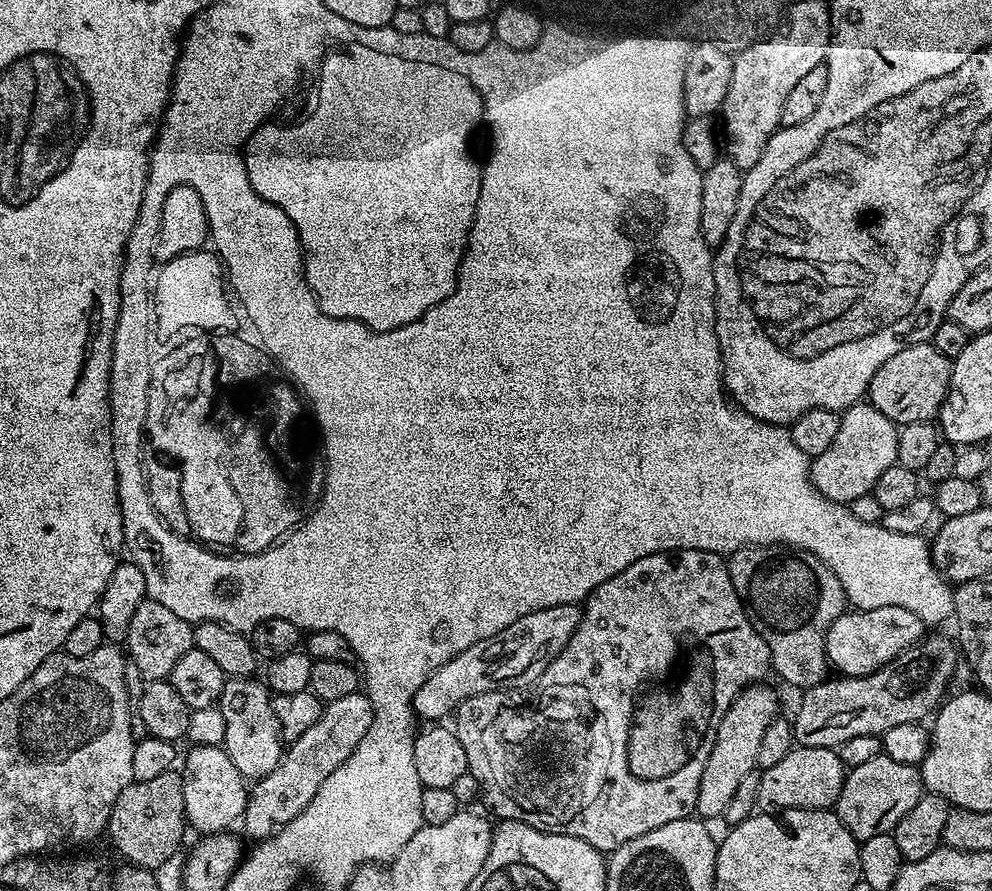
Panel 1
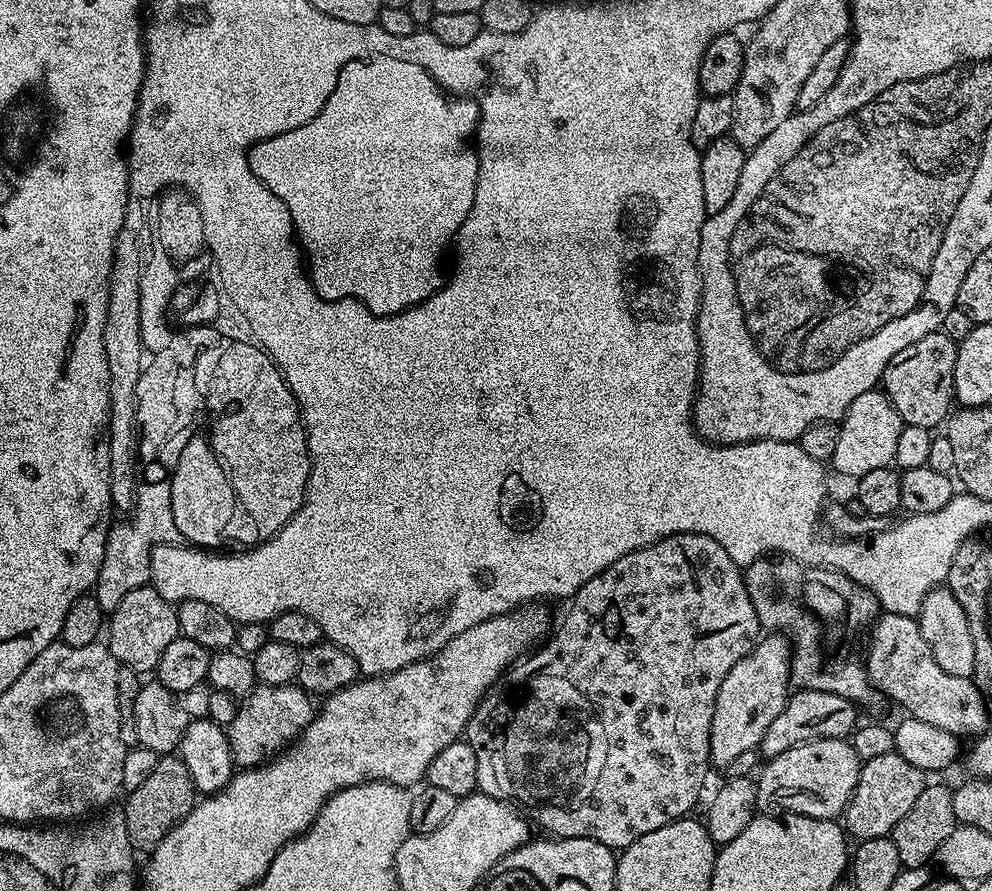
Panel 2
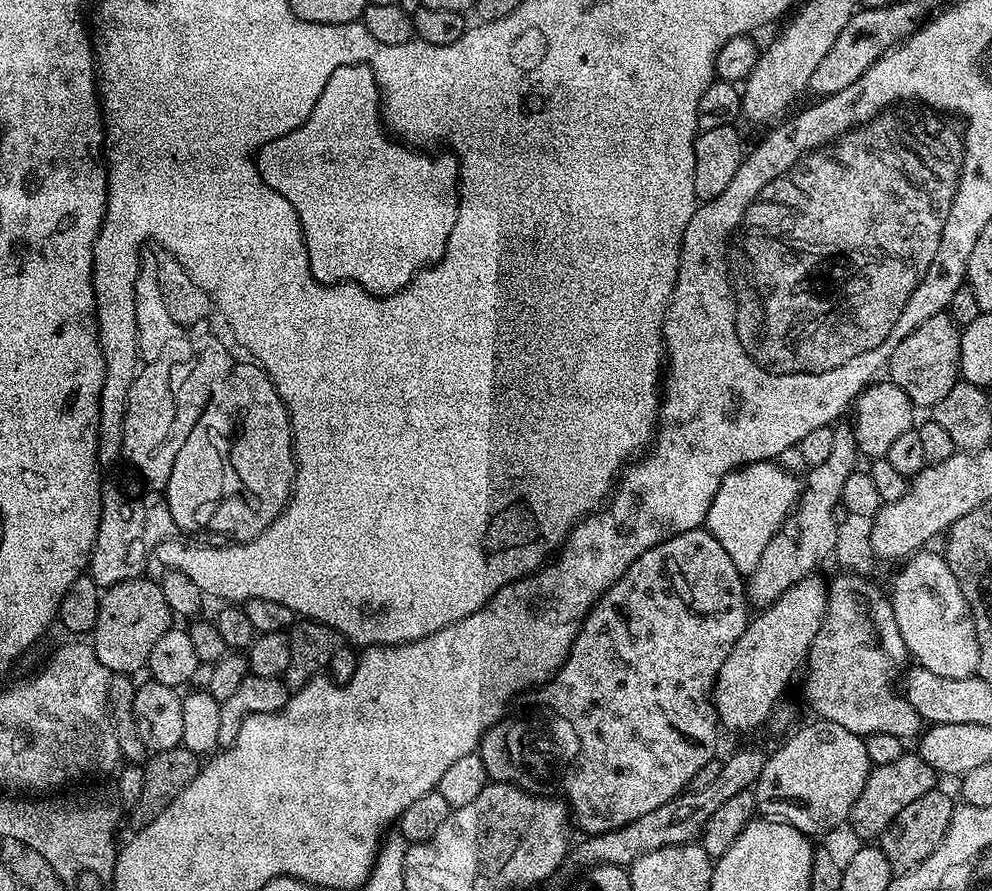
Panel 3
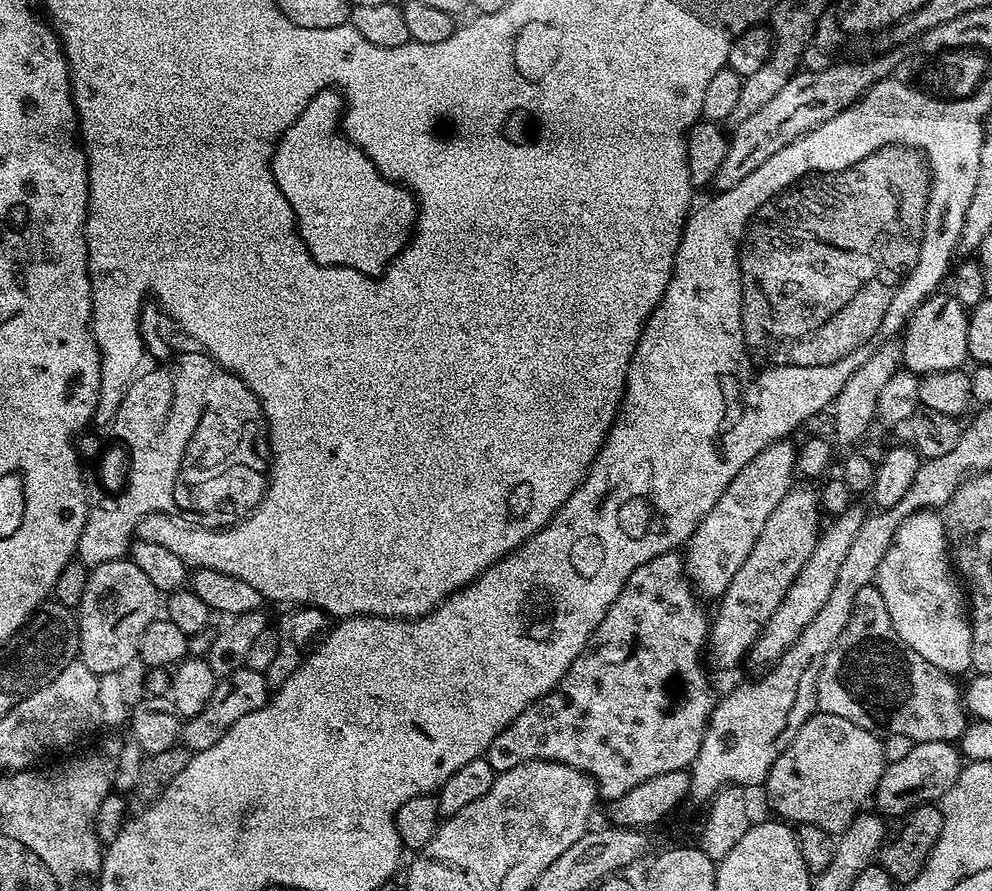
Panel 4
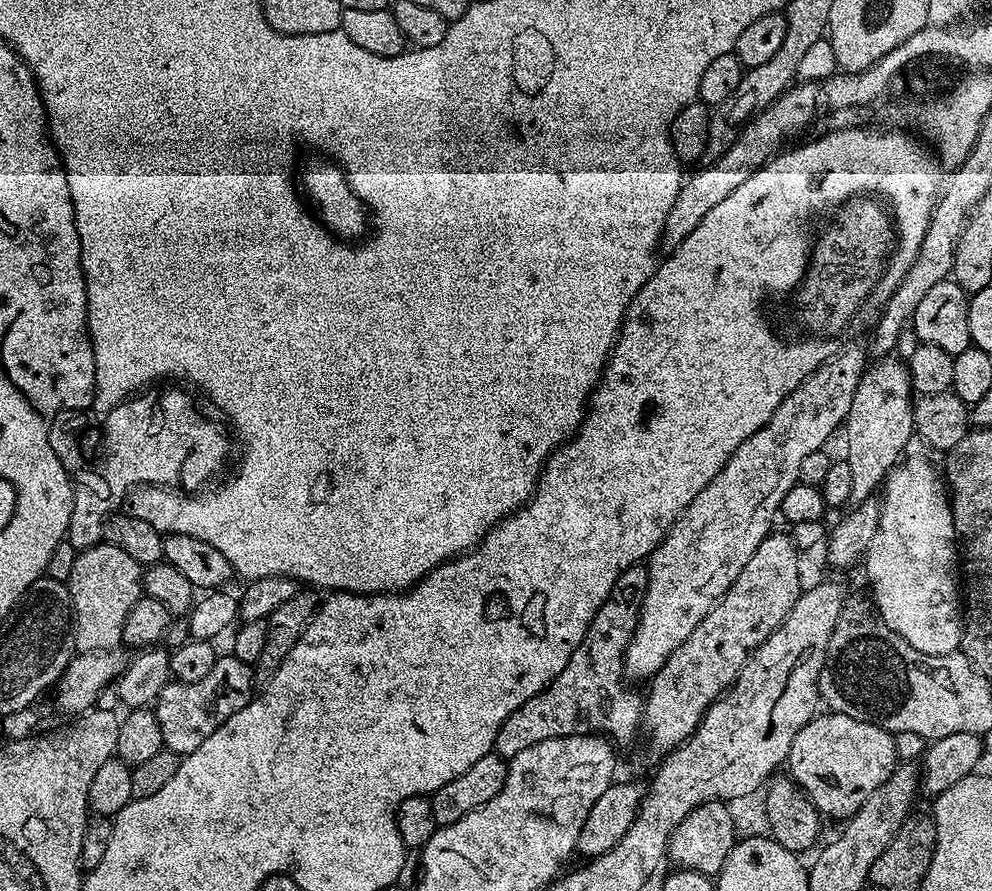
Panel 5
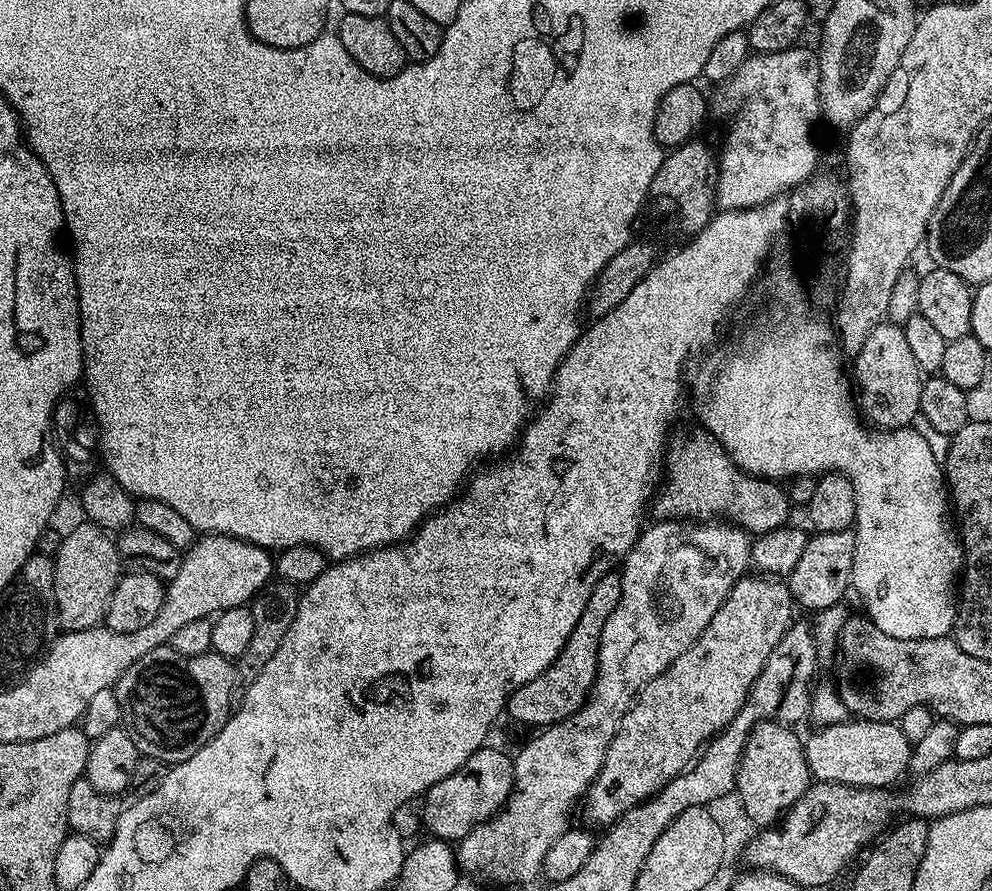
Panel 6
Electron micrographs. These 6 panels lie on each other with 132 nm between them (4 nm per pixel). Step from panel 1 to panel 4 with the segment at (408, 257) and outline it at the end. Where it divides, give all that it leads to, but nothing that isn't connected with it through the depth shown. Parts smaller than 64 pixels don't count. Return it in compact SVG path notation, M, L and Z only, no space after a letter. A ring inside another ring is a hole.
M327 88L318 94L314 94L314 98L310 98L310 102L306 106L306 110L302 110L302 114L298 114L298 118L293 122L285 132L281 132L280 141L276 143L276 149L272 155L272 173L274 174L274 182L278 186L278 190L282 190L282 194L286 198L286 202L290 202L290 206L296 215L296 228L300 231L302 242L307 246L308 252L320 264L326 266L338 266L339 268L349 268L350 270L358 270L367 276L379 277L380 273L388 269L389 264L395 261L401 252L409 247L408 239L412 236L412 227L418 224L418 201L402 184L393 184L392 181L386 179L383 174L376 169L376 164L370 162L370 158L366 158L363 150L353 144L342 131L342 117L344 114L344 97L335 88Z

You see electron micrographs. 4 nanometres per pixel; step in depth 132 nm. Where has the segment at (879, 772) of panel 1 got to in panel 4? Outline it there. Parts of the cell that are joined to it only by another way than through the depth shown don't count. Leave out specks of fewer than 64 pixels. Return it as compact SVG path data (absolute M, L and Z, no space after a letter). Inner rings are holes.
M913 743L906 758L885 767L874 793L875 811L885 818L895 818L909 812L915 804L938 802L944 797L946 790L950 790L950 786L958 782L961 767L962 757L955 743Z

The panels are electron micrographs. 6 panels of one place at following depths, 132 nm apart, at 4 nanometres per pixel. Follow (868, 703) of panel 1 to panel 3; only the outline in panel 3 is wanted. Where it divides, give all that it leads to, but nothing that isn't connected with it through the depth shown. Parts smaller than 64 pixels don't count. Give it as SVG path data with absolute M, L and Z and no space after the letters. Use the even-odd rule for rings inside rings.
M744 748L732 757L725 759L721 766L721 774L715 779L712 786L704 790L688 790L666 802L666 806L658 806L658 810L650 810L650 814L642 814L634 822L618 830L603 832L597 836L585 835L580 845L573 847L566 857L567 867L587 870L598 864L619 864L630 866L642 854L650 854L654 850L662 850L666 846L678 846L699 841L702 829L710 817L726 803L734 794L749 791L755 785L757 778L764 769L765 753L760 753L756 748Z

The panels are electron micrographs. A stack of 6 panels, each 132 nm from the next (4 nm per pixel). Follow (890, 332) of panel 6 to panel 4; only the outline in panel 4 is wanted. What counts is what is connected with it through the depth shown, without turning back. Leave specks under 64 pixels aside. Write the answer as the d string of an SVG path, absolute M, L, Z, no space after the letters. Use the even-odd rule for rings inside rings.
M859 506L847 508L831 521L829 528L827 525L821 531L814 551L810 553L810 558L806 558L806 566L798 570L798 578L794 578L794 582L790 582L790 590L786 590L786 598L782 598L778 610L770 614L770 622L766 622L762 634L753 642L750 660L756 664L764 664L763 666L775 664L776 659L796 641L798 634L802 634L802 630L806 630L806 626L814 620L814 614L822 610L826 598L830 598L830 590L834 590L834 582L838 582L838 569L846 559L846 553L850 551L865 515L865 509L862 510Z

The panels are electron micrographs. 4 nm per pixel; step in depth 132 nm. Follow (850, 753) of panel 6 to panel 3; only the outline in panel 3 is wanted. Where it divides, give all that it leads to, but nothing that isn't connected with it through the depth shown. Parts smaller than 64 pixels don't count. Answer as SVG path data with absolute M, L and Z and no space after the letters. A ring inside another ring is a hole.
M816 718L813 721L813 724L798 729L773 756L765 759L762 774L754 785L756 811L761 817L794 826L809 838L832 832L851 817L852 807L858 802L858 794L862 794L862 786L866 786L874 767L866 754L864 737L829 720Z

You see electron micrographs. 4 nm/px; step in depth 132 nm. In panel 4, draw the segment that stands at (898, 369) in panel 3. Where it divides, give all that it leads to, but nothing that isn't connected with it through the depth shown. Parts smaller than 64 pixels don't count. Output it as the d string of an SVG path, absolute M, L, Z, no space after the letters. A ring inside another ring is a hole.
M944 290L937 291L921 302L902 329L900 349L904 355L903 367L915 372L917 377L928 376L931 372L963 369L964 360L969 359L968 314L969 309Z

